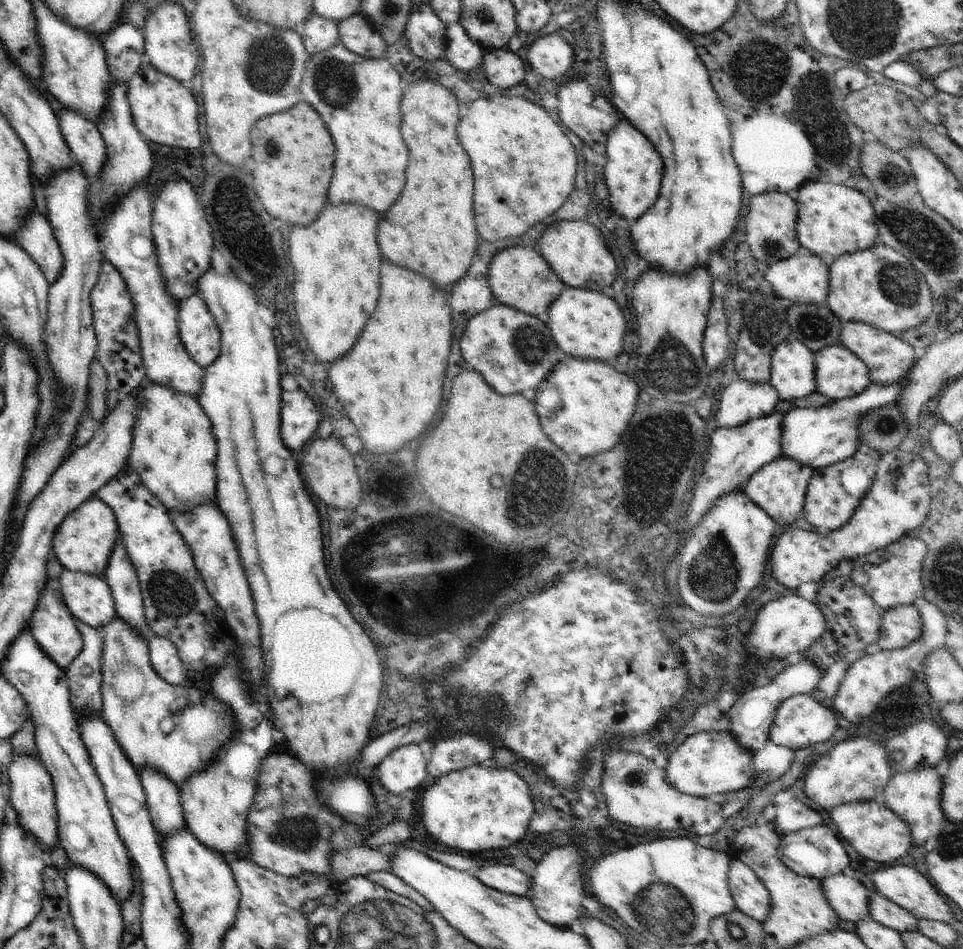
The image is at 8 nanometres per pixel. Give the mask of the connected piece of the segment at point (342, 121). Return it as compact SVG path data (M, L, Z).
M342 42L311 55L301 80L300 101L310 103L326 122L336 147L330 204L356 202L378 214L386 212L404 188L408 146L400 134L400 100L405 85L386 57L373 60L350 52Z

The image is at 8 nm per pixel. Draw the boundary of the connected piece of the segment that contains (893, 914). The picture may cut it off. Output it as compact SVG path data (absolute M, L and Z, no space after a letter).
M873 892L870 896L869 914L872 920L896 932L918 931L919 919L916 916L878 892Z

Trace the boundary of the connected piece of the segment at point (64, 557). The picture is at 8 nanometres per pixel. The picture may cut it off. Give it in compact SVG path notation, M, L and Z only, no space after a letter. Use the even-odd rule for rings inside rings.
M91 496L80 508L76 508L62 520L62 524L54 534L52 550L64 569L92 574L92 576L104 576L118 534L119 526L115 512L112 512L110 506L100 498Z

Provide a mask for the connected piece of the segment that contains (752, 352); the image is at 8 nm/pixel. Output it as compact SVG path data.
M762 290L752 291L741 310L744 323L736 342L734 369L740 380L768 384L771 379L771 358L775 347L789 338L790 326L786 322L786 312L792 306L792 300L776 298L774 294L765 294Z

